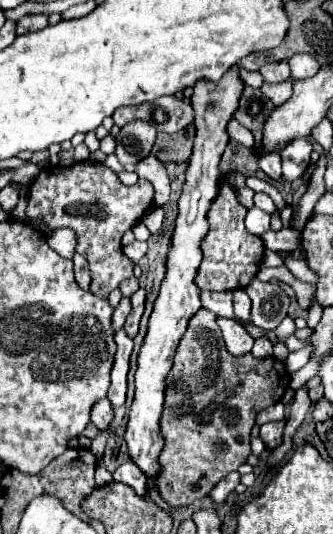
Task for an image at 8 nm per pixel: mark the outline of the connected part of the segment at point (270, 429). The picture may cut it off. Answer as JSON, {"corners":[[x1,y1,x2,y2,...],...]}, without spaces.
{"corners":[[285,419,283,421,271,421,261,425,261,439,269,449,275,449,283,441,283,429,285,429]]}

